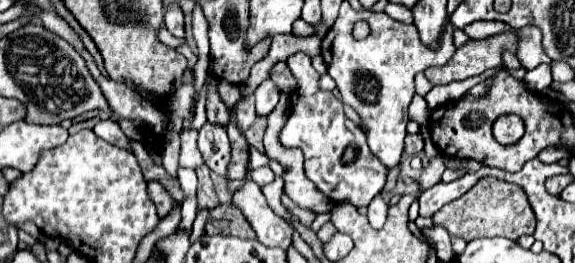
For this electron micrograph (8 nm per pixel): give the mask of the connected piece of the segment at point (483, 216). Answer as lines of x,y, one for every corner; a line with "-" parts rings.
482,178
474,188
470,188
460,200
454,200
440,208
432,216
434,224
444,226
452,236
464,238
466,242
480,238
480,236
510,236
518,238
522,234
532,234
536,226
534,210
528,202
526,192
508,182
500,182
496,178

